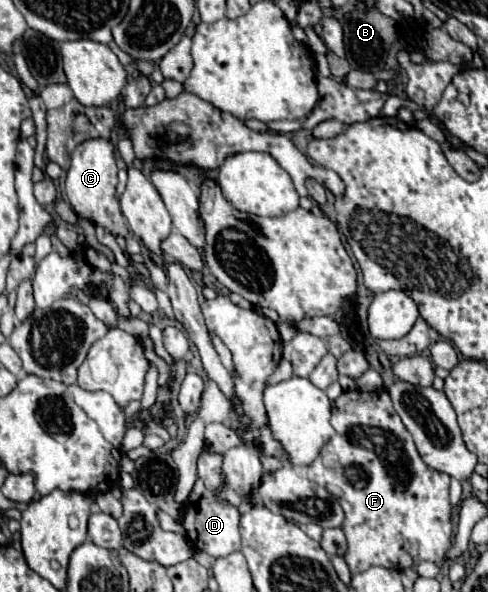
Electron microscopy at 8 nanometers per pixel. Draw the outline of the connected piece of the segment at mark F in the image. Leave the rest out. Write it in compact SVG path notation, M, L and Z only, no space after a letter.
M345 391L333 403L331 425L335 429L333 439L321 449L319 457L309 465L307 477L323 485L331 495L335 495L345 511L343 531L347 537L347 555L345 563L351 575L365 571L367 567L379 565L387 569L415 569L421 561L433 561L437 567L443 567L445 553L451 547L453 521L451 521L451 503L449 503L449 475L437 469L427 467L419 457L411 433L401 423L399 415L391 405L387 391L361 393Z

